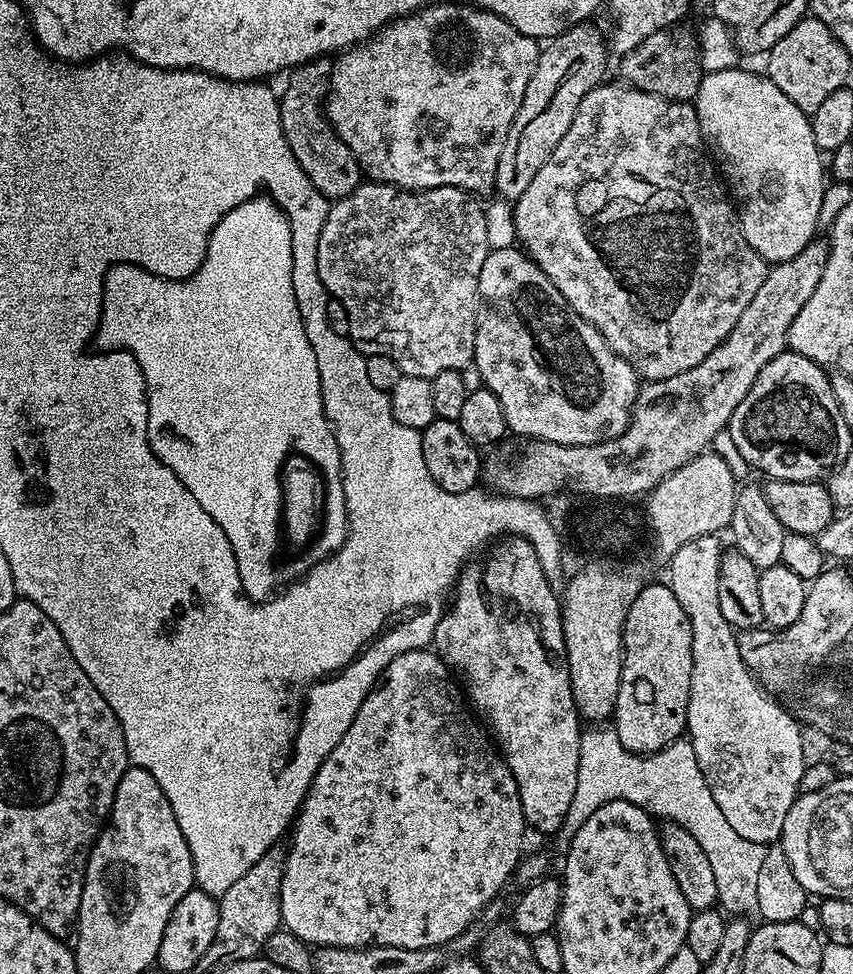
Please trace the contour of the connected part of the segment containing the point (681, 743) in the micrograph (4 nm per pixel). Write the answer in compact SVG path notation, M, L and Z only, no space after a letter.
M600 726L589 728L592 729L589 732L587 729L580 738L578 786L558 833L560 848L568 849L574 834L582 830L582 822L590 818L593 808L606 806L608 800L630 800L653 817L688 830L702 846L714 870L719 907L725 913L732 912L728 914L736 918L751 917L758 906L758 873L764 861L765 845L739 837L726 822L699 769L692 741L681 738L667 744L660 752L641 754L626 750L615 730L603 732Z

